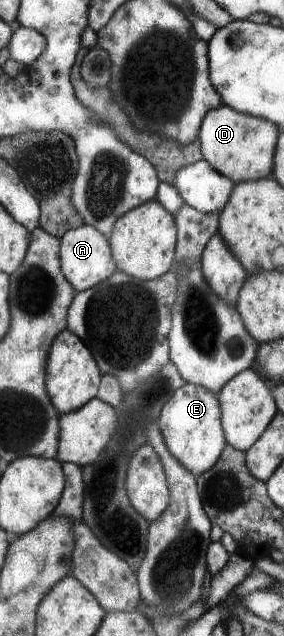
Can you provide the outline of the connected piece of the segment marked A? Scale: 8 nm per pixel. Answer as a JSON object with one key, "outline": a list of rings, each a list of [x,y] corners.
{"outline":[[[86,224],[67,231],[60,239],[62,242],[60,248],[62,275],[68,283],[71,283],[76,293],[102,283],[117,271],[115,261],[112,259],[109,239],[109,235],[100,233]]]}

